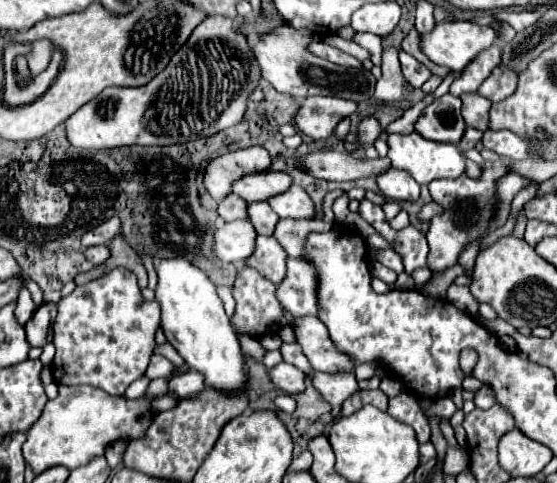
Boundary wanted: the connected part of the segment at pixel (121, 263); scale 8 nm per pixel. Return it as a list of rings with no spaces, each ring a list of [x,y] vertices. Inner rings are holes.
[[[118,235],[114,237],[114,241],[108,243],[108,249],[110,249],[110,259],[100,267],[100,275],[104,273],[110,273],[112,269],[116,267],[124,267],[128,271],[132,271],[136,277],[138,277],[138,285],[140,289],[146,287],[148,283],[148,275],[146,275],[146,267],[140,259],[140,255],[136,255],[136,251],[132,247],[128,247],[128,243]]]

